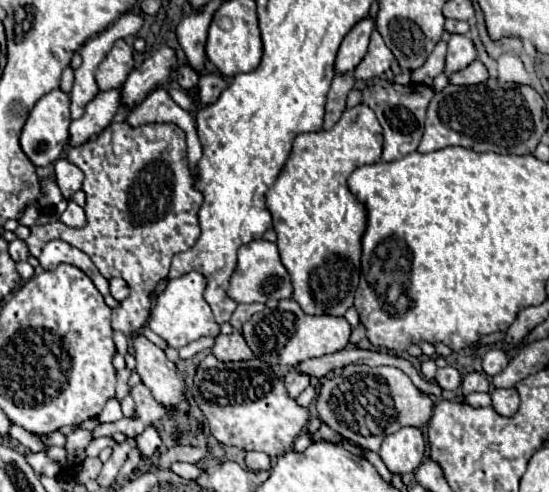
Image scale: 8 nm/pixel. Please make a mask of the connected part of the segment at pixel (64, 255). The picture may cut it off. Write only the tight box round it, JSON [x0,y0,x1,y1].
[40,240,108,296]

